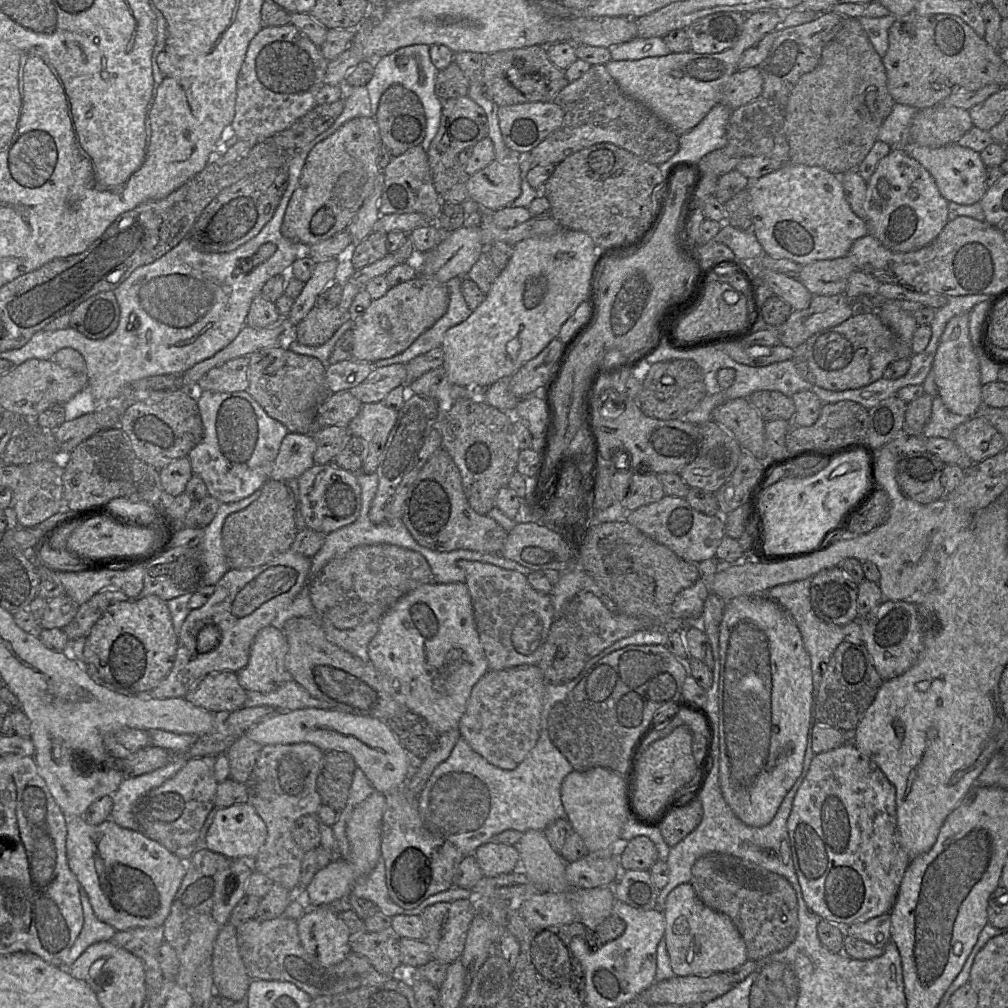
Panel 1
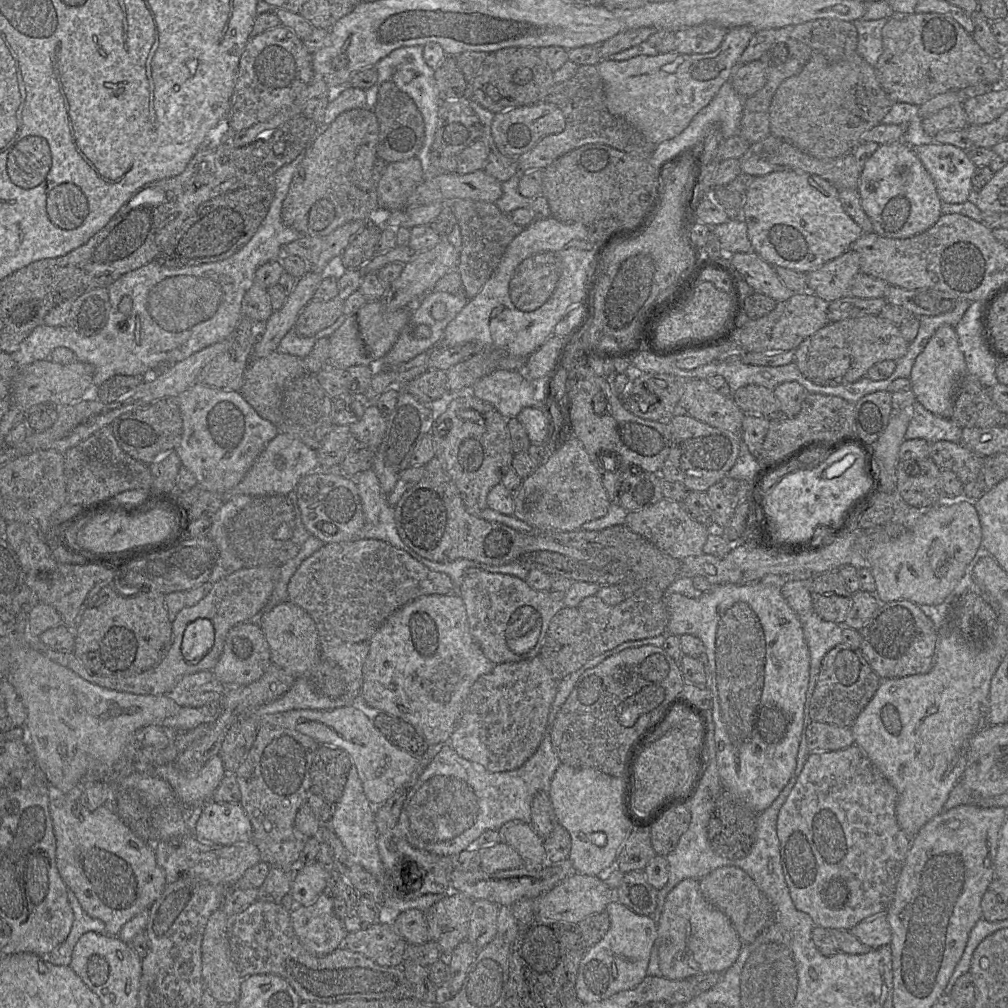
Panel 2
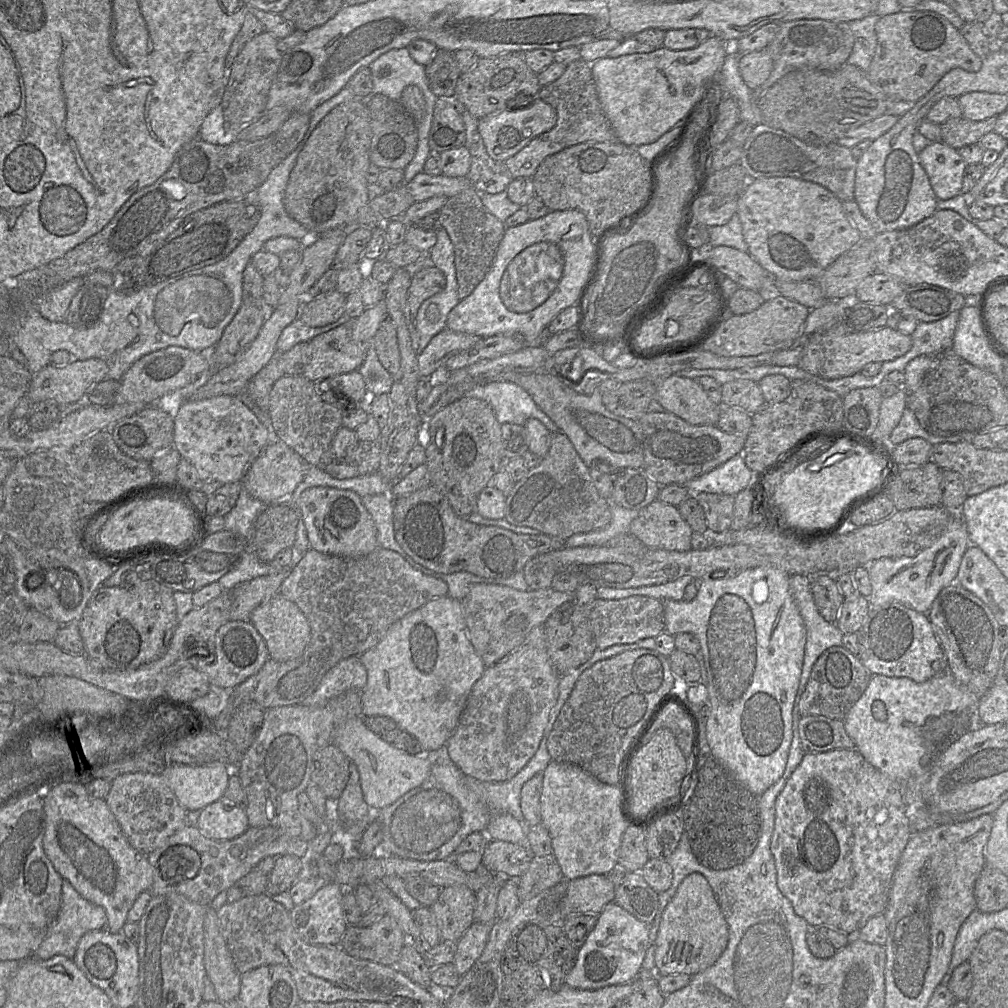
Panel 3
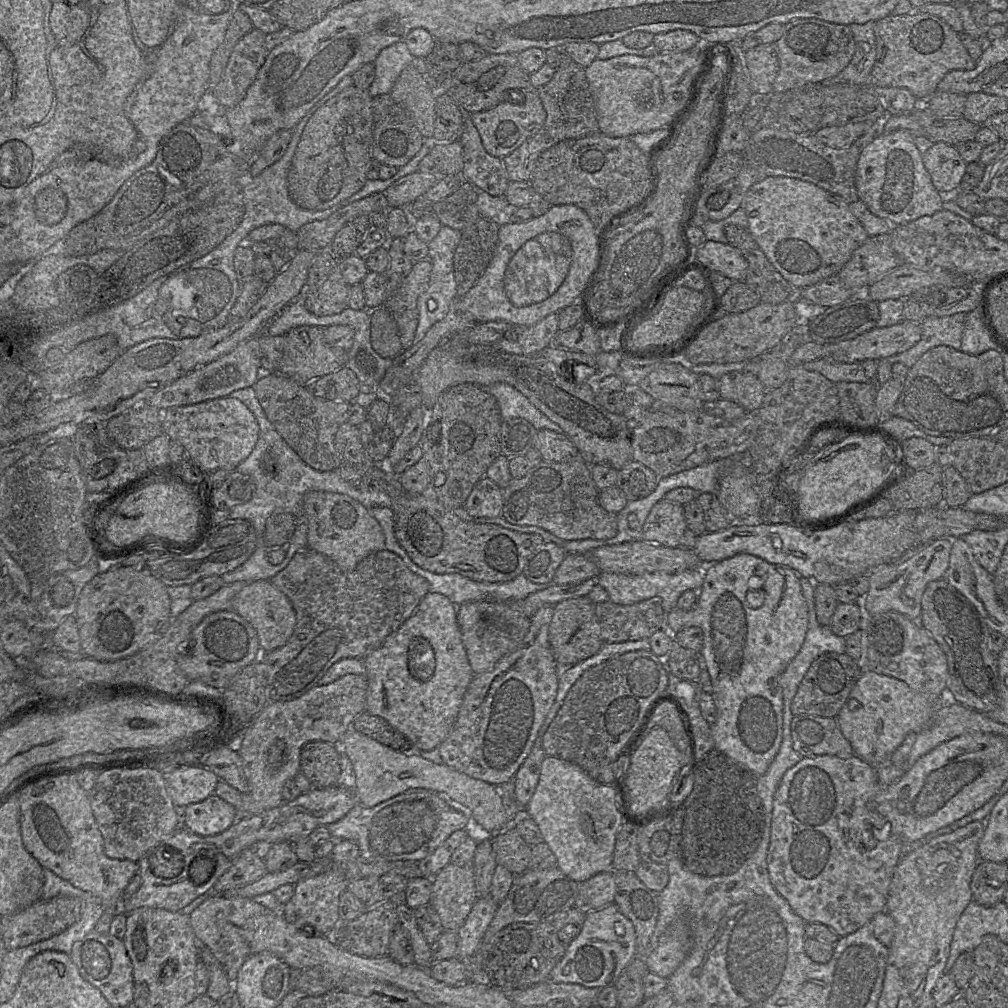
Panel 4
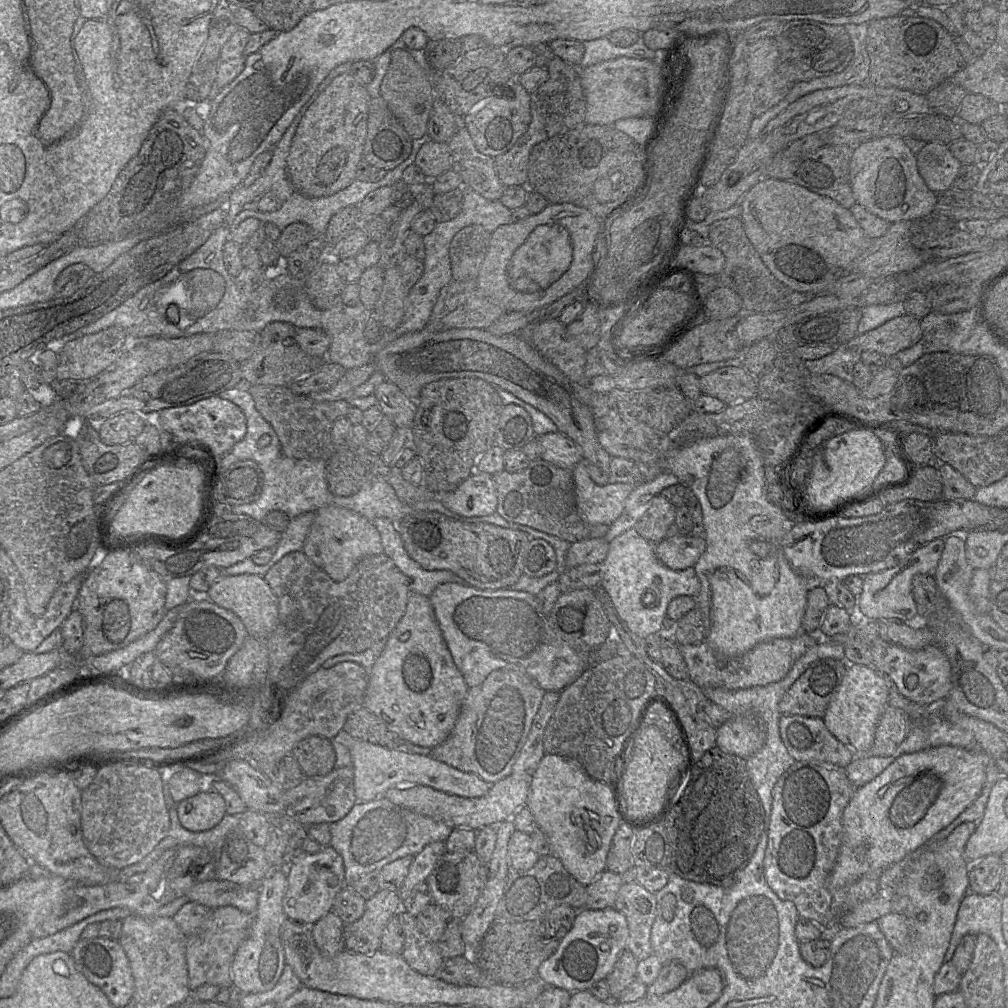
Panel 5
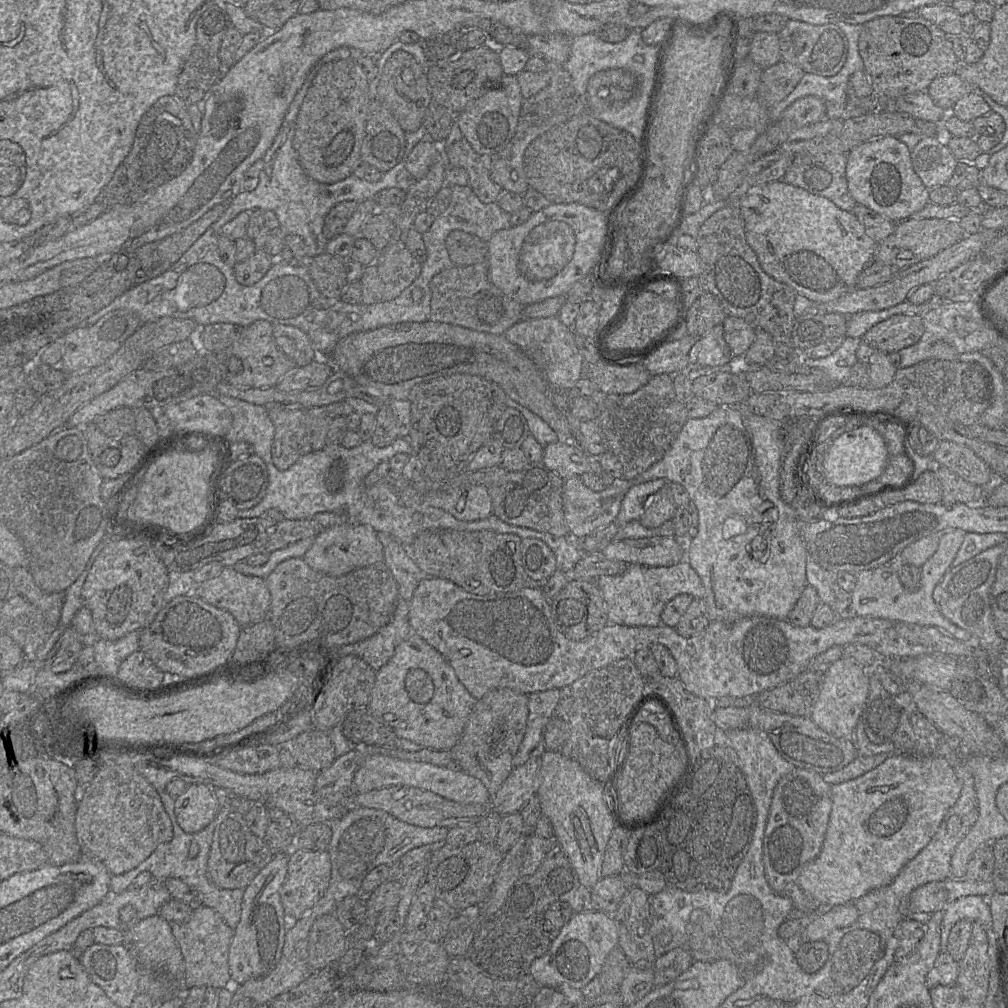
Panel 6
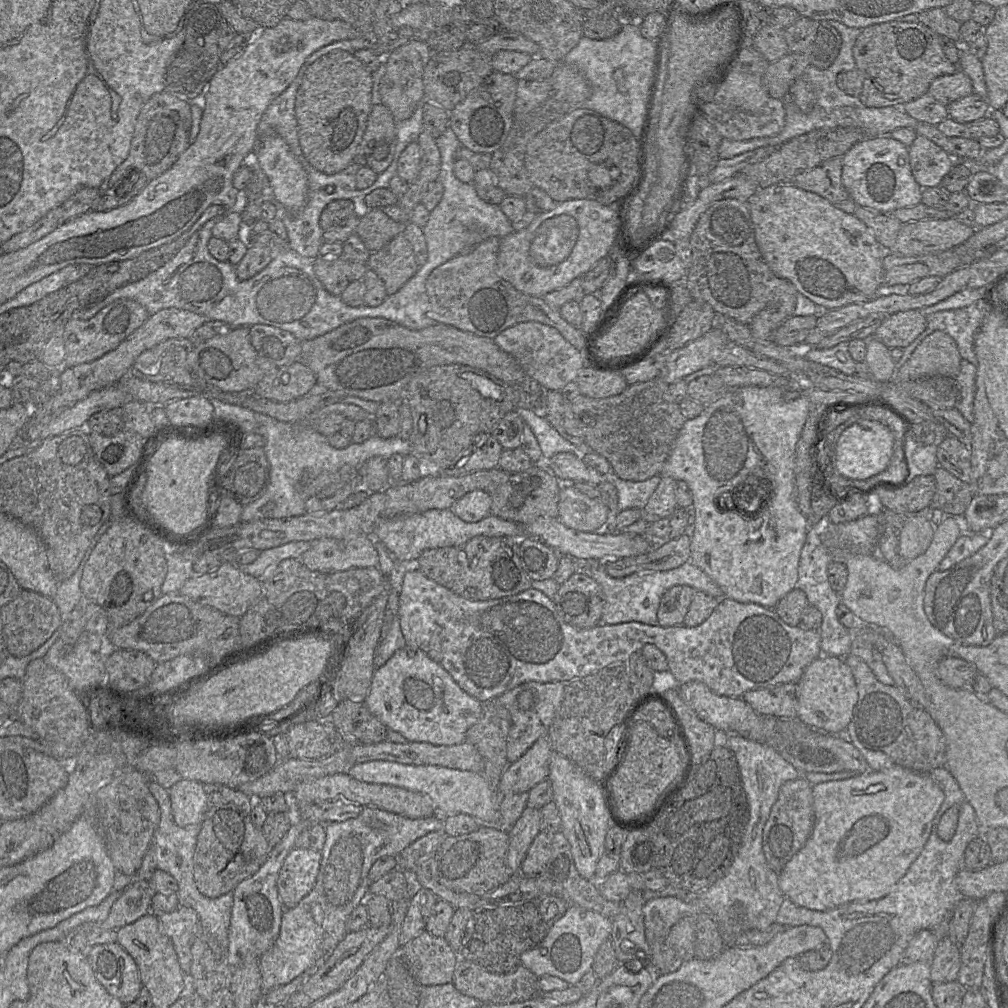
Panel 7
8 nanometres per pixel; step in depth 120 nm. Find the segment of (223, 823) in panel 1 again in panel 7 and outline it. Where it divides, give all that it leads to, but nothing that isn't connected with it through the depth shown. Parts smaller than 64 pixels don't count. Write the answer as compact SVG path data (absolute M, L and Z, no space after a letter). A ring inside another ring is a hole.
M181 779L168 789L175 823L180 827L200 824L210 804L203 783Z

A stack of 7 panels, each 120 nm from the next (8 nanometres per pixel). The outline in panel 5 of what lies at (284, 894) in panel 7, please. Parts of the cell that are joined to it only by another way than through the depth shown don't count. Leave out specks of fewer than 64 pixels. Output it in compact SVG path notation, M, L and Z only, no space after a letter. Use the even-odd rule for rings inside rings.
M331 846L308 854L299 851L287 866L288 888L283 897L283 910L287 919L300 924L313 925L332 911L334 899L345 888L345 867L342 856Z

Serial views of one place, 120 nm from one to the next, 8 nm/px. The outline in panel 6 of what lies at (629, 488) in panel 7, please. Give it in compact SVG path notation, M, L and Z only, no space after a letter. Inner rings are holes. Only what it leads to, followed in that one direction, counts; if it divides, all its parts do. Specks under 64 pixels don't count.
M655 479L633 485L623 498L615 523L619 527L623 527L630 521L639 521L648 502L668 483L665 479Z

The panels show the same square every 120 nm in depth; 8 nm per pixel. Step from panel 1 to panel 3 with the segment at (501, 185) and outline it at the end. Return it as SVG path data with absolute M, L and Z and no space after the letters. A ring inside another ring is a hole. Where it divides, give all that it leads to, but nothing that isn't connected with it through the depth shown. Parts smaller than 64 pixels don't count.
M424 172L418 173L410 181L404 183L414 201L422 201L437 195L449 198L472 187L466 177L430 175Z

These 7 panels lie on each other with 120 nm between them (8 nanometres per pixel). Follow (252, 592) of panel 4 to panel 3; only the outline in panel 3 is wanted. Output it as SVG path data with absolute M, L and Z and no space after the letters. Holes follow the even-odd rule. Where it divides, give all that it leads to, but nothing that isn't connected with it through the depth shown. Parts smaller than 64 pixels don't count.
M281 594L255 608L249 621L264 639L269 658L275 661L286 662L301 656L309 643L311 630L307 618L294 602Z

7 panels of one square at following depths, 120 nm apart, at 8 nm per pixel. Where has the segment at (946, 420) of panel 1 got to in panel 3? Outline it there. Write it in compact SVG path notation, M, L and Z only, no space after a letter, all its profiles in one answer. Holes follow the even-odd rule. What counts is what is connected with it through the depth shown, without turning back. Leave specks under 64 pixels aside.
M906 408L899 423L889 436L889 445L894 447L907 439L915 437L923 438L932 445L965 441L958 436L940 437L928 433L921 427L913 411L909 408Z

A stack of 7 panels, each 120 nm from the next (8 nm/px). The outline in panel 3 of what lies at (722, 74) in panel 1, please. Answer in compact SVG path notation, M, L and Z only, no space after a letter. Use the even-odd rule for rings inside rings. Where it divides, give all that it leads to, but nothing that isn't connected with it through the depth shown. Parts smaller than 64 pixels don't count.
M710 36L692 49L673 51L662 47L651 53L604 57L592 63L598 100L618 141L630 147L650 144L674 127L679 120L683 120L692 107L705 97L706 91L719 74L727 56L726 42Z

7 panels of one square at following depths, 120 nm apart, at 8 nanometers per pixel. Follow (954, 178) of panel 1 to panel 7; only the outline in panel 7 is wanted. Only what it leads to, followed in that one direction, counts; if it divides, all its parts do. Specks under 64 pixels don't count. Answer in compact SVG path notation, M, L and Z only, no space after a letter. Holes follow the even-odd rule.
M918 135L908 150L912 174L922 188L939 187L956 162L925 136Z

